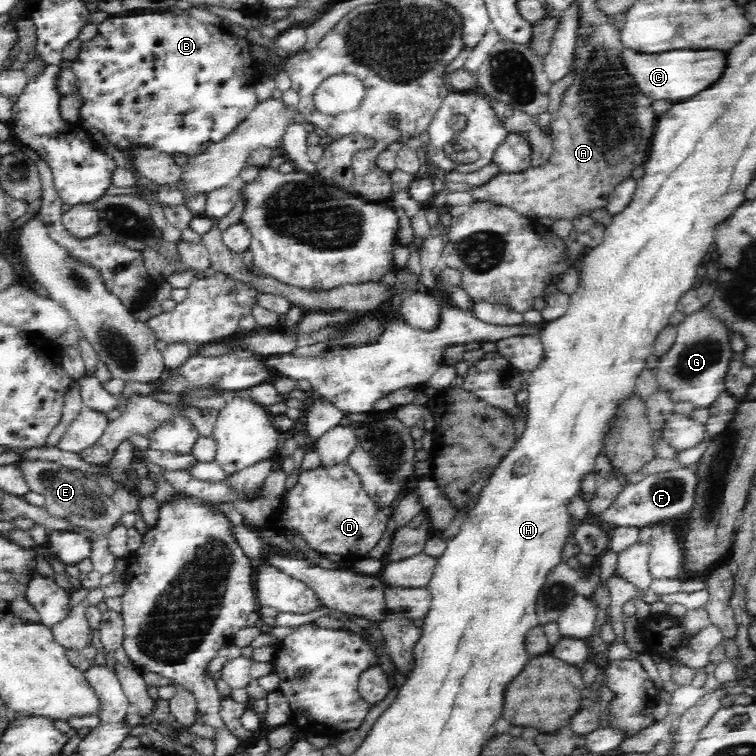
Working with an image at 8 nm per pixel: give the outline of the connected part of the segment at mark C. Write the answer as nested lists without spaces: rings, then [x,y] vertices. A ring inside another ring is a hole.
[[[633,49],[620,52],[620,63],[624,71],[631,76],[636,89],[647,99],[654,100],[688,100],[690,96],[702,92],[722,76],[722,64],[726,64],[726,52],[710,52],[690,50],[672,50],[659,54],[643,54]],[[690,80],[690,82],[688,82]]]

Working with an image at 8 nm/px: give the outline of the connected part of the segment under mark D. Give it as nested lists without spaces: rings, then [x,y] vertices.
[[[347,461],[331,467],[302,470],[290,490],[283,490],[280,504],[268,518],[267,526],[285,535],[287,530],[319,553],[336,554],[347,561],[367,557],[386,532],[389,514],[380,512],[364,490],[362,479]]]

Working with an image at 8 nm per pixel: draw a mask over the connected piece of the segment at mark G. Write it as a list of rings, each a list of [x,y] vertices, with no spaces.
[[[706,309],[686,315],[677,326],[677,336],[672,348],[662,354],[656,364],[656,389],[666,389],[676,402],[692,402],[695,408],[709,408],[725,388],[728,368],[737,354],[730,345],[732,332],[722,322],[707,314]]]

